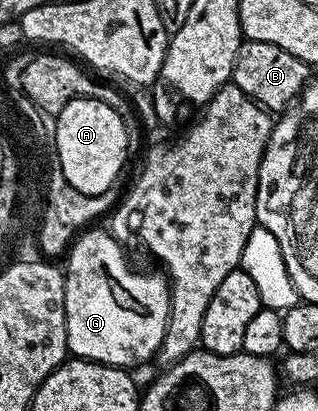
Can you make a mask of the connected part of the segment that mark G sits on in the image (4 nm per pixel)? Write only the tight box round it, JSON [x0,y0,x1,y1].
[65,227,170,367]

